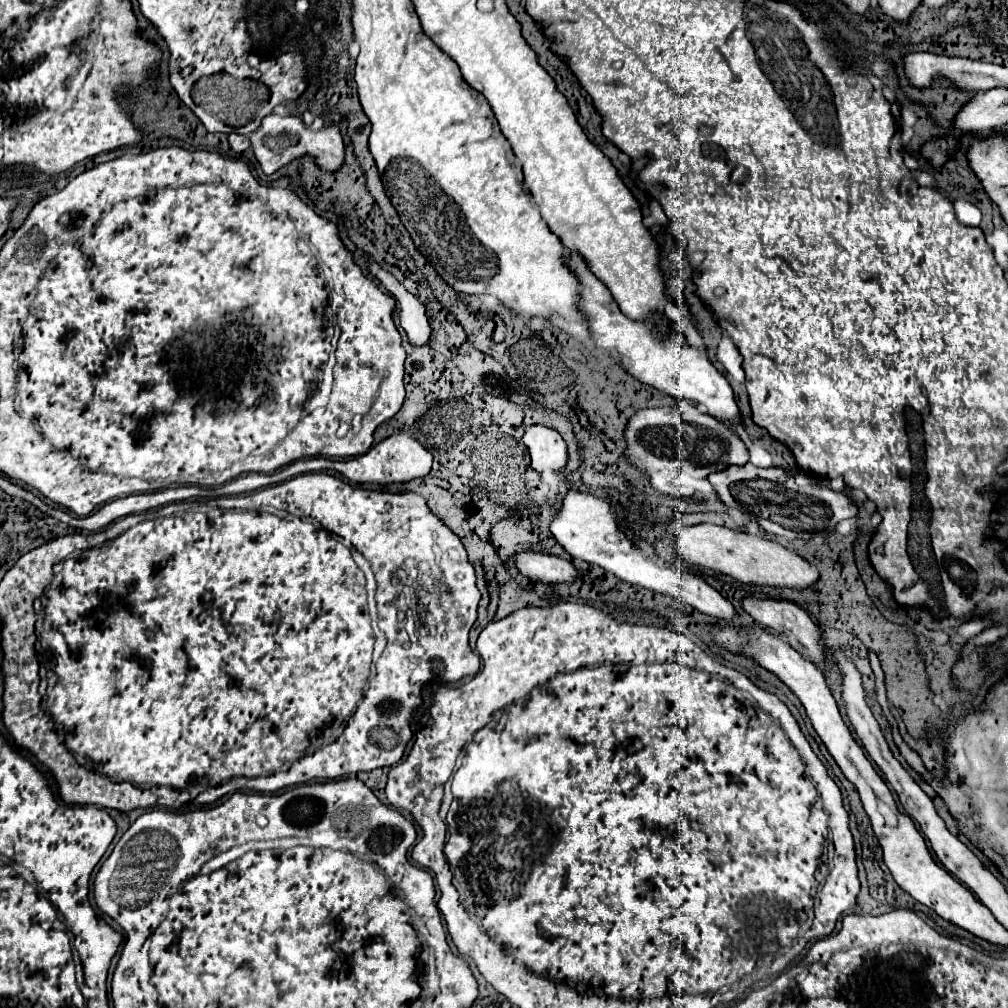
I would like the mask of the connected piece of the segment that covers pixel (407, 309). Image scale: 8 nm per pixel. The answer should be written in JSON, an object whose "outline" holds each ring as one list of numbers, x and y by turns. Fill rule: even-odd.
{"outline":[[368,257,368,271,394,295,398,307,400,307,400,325,408,333,410,343,414,345,426,345,430,341,430,325,426,319,424,305,404,289,402,283,398,283,388,271,384,271,372,257]]}

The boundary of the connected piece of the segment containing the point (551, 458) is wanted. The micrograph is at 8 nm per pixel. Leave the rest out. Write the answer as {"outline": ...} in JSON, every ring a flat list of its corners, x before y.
{"outline":[[532,425,526,429,522,441,528,447,530,465,534,471,564,473,568,463,568,447,558,431,544,425]]}

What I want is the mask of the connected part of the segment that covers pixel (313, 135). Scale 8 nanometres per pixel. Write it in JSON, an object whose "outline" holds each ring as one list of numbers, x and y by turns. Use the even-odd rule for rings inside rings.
{"outline":[[272,113,262,121,260,129,250,135,250,141,252,141,252,151,266,175,276,173,278,169,282,169,284,165,290,165,298,157,312,157,314,163,328,173,332,171,336,173,344,165,344,139,338,125,328,125,318,131,312,131,308,125,304,125,300,117,294,117,294,115,282,117]]}

